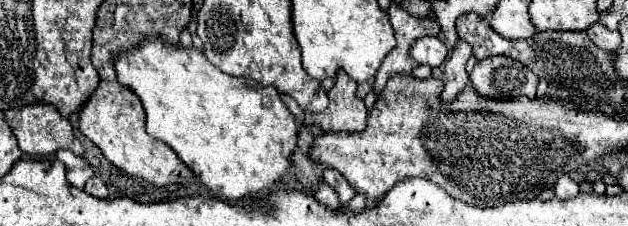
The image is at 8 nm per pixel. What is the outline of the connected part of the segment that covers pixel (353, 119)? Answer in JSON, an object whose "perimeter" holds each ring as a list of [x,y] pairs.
{"perimeter":[[[338,70],[336,84],[328,92],[330,104],[326,112],[316,114],[312,124],[318,124],[324,132],[360,132],[366,128],[368,110],[364,100],[356,96],[356,82],[344,72]]]}

